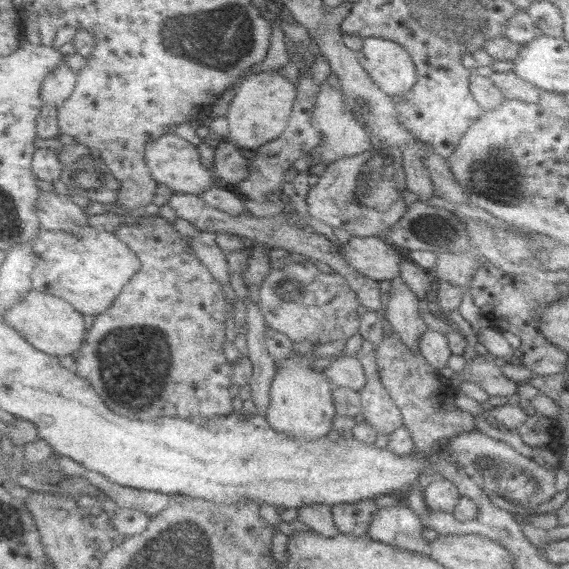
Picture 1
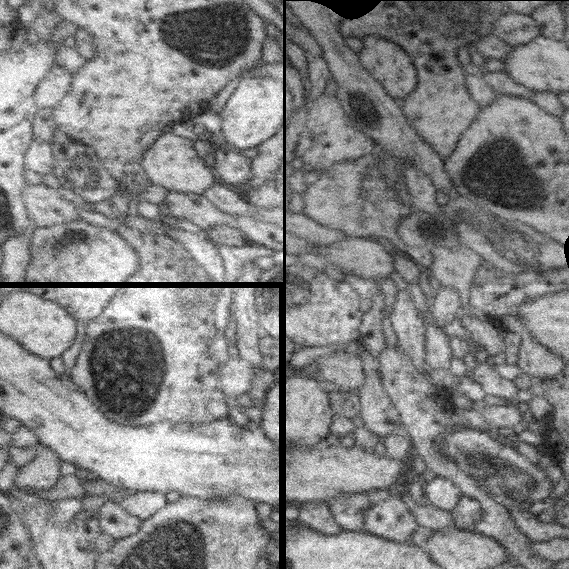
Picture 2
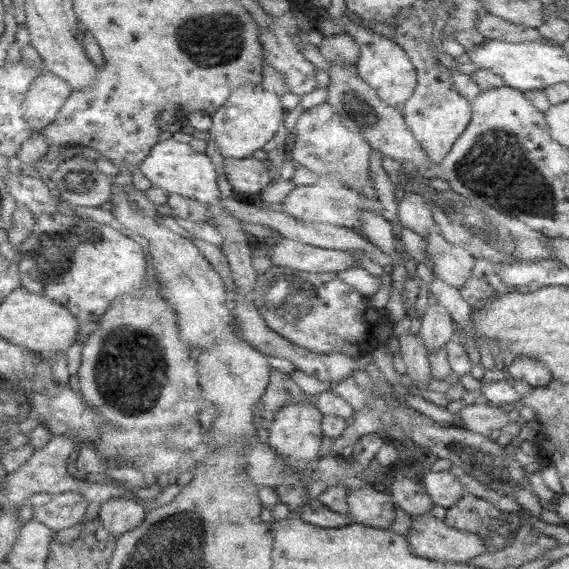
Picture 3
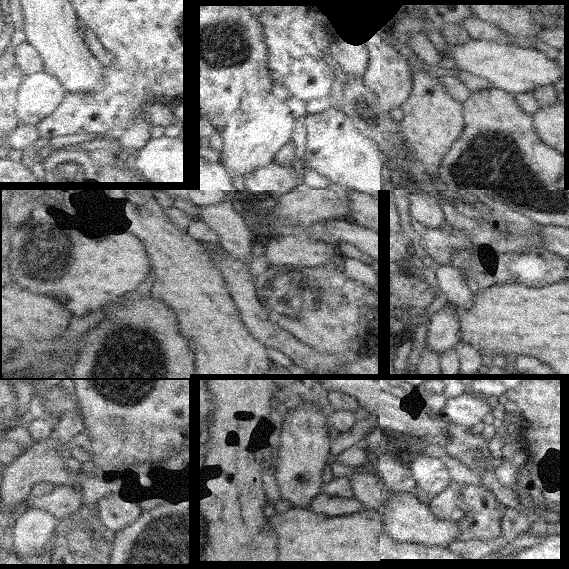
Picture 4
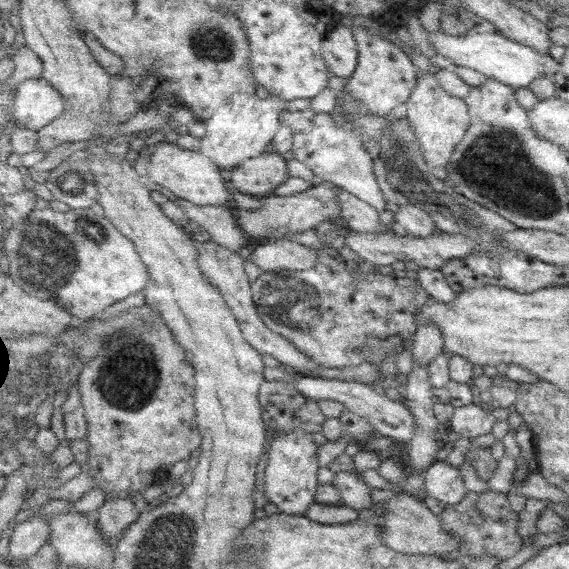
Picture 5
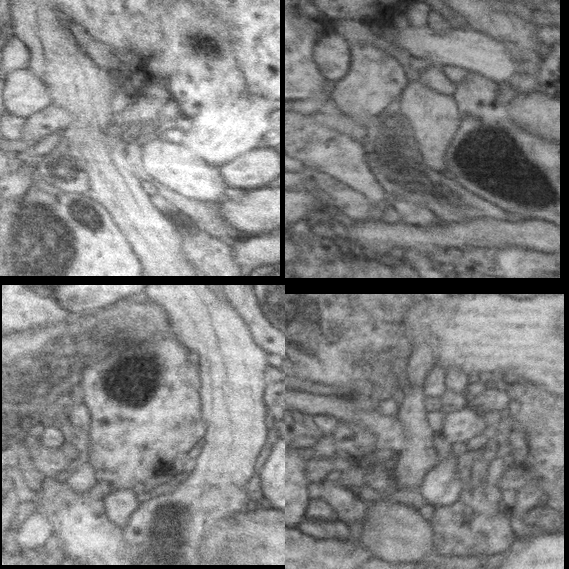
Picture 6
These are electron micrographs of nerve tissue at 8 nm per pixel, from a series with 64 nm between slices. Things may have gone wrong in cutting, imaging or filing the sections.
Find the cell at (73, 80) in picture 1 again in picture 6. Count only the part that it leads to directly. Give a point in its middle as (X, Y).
(26, 95)

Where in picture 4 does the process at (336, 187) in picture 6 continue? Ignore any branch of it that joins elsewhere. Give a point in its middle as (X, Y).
(369, 211)

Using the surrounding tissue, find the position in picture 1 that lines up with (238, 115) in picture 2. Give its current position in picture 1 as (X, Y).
(240, 118)

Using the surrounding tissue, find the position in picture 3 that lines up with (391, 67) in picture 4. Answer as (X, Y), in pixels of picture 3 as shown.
(395, 65)

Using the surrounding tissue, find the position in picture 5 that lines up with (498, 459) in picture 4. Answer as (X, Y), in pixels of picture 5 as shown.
(512, 470)

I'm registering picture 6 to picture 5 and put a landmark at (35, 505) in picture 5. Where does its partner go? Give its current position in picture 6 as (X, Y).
(44, 497)

